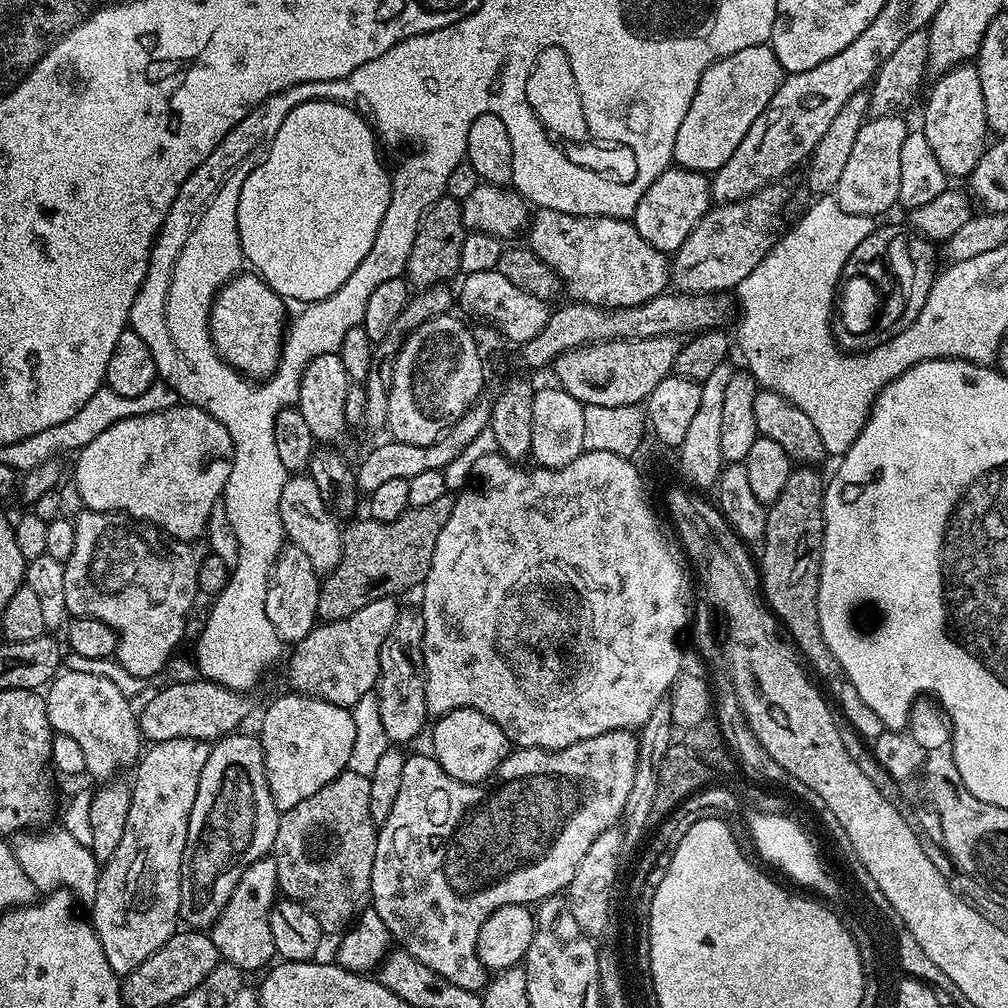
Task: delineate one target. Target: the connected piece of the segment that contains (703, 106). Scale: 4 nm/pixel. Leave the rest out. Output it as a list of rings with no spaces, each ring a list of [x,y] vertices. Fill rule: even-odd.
[[[767,43],[746,46],[746,50],[715,60],[702,74],[702,82],[698,82],[698,90],[694,90],[690,110],[686,110],[682,126],[678,126],[673,161],[679,167],[705,174],[719,170],[726,158],[738,150],[738,142],[746,138],[746,130],[750,130],[757,118],[764,115],[781,79],[778,58]]]

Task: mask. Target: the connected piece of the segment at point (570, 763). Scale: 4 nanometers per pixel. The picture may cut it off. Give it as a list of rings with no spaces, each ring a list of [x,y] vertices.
[[[614,730],[598,734],[598,738],[586,738],[582,742],[574,742],[574,746],[559,748],[556,752],[552,752],[549,748],[516,748],[509,751],[504,761],[500,763],[498,775],[494,780],[496,785],[493,786],[492,792],[487,792],[487,787],[450,778],[431,755],[409,755],[403,767],[402,786],[399,787],[398,798],[390,809],[389,817],[378,828],[370,907],[378,914],[378,918],[382,918],[382,922],[386,922],[386,930],[403,951],[414,954],[418,962],[430,966],[430,970],[442,974],[442,978],[454,982],[454,986],[462,986],[462,990],[480,992],[490,979],[484,963],[476,953],[478,930],[482,922],[486,922],[486,918],[490,918],[494,910],[507,904],[536,906],[549,896],[563,893],[567,889],[568,883],[574,878],[574,870],[578,870],[578,862],[582,862],[582,857],[586,854],[586,850],[590,850],[594,838],[598,838],[598,834],[613,827],[621,819],[623,807],[626,806],[630,790],[633,789],[638,754],[637,733],[632,730]]]

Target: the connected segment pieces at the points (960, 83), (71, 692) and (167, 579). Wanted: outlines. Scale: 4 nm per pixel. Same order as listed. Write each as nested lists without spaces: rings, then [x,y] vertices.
[[[972,62],[956,65],[937,80],[940,81],[933,86],[928,105],[924,108],[922,131],[944,173],[949,178],[968,178],[974,166],[978,166],[978,158],[982,158],[990,136],[986,122],[986,102],[982,102],[982,82]]]
[[[61,671],[46,688],[48,720],[53,733],[65,732],[75,738],[86,758],[85,773],[96,782],[119,777],[123,768],[131,769],[142,756],[142,737],[133,701],[108,677],[98,674]]]
[[[87,510],[80,513],[74,521],[76,533],[74,534],[74,554],[64,563],[64,573],[66,574],[66,606],[73,617],[89,616],[98,618],[98,622],[106,622],[116,631],[116,664],[124,667],[132,676],[145,678],[145,676],[156,676],[168,664],[168,659],[172,656],[172,651],[180,644],[180,639],[184,636],[184,627],[188,624],[188,611],[192,608],[192,603],[198,597],[198,566],[200,556],[195,552],[193,545],[186,540],[176,540],[172,536],[167,536],[153,524],[145,524],[142,520],[136,520],[133,516],[127,516],[125,512],[89,512]]]

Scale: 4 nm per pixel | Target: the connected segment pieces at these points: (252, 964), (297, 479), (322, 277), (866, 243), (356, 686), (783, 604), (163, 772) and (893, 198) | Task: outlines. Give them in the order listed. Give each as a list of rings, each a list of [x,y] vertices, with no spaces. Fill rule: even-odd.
[[[275,855],[263,856],[244,871],[238,886],[234,886],[230,902],[226,902],[222,914],[212,923],[210,929],[212,941],[221,961],[238,966],[248,974],[255,968],[267,969],[273,963],[276,947],[270,934],[270,910],[276,904],[279,892]]]
[[[289,475],[288,481],[282,486],[280,513],[285,537],[291,544],[298,546],[298,550],[302,550],[306,558],[310,558],[310,566],[314,566],[317,574],[333,572],[342,556],[342,528],[341,525],[336,525],[339,524],[337,517],[332,515],[326,502],[322,502],[322,494],[318,491],[318,486],[314,486],[311,476]]]
[[[311,100],[294,106],[267,145],[268,153],[242,182],[238,238],[244,259],[285,301],[301,300],[301,305],[307,306],[334,294],[370,254],[378,226],[386,218],[392,193],[390,172],[380,161],[373,125],[352,108],[335,100]]]
[[[879,225],[854,248],[853,253],[846,260],[846,265],[843,266],[843,275],[870,280],[876,277],[874,275],[882,268],[892,271],[892,280],[896,283],[896,288],[890,289],[885,295],[878,336],[870,340],[871,347],[884,343],[892,337],[892,324],[896,324],[896,328],[906,330],[912,325],[914,318],[918,318],[922,306],[926,306],[926,298],[938,275],[936,252],[938,256],[938,248],[933,241],[927,240],[908,226],[894,228]]]
[[[383,596],[366,606],[356,608],[354,614],[350,614],[341,620],[330,620],[317,623],[315,628],[306,634],[291,649],[292,657],[288,660],[288,680],[292,683],[291,691],[302,696],[322,698],[331,704],[337,704],[346,709],[351,709],[367,692],[376,687],[376,679],[380,677],[380,651],[390,634],[390,630],[396,621],[398,611],[397,601],[391,596]]]
[[[812,466],[793,467],[790,478],[786,478],[786,490],[782,490],[782,494],[768,508],[762,541],[764,553],[760,556],[760,584],[764,587],[762,596],[772,615],[782,622],[783,627],[784,624],[788,627],[793,640],[791,643],[804,651],[803,659],[812,663],[811,671],[819,677],[837,675],[838,665],[822,638],[822,626],[818,622],[826,480],[816,472],[819,471]]]
[[[174,738],[152,744],[149,749],[134,768],[136,780],[131,783],[132,802],[130,814],[126,818],[126,834],[122,834],[118,850],[114,850],[111,858],[101,867],[97,897],[90,905],[90,923],[102,942],[106,962],[110,962],[110,970],[114,970],[121,978],[142,966],[150,954],[157,952],[178,931],[180,867],[184,864],[190,810],[194,806],[194,794],[198,794],[198,782],[206,766],[209,745],[202,740]]]
[[[903,115],[872,116],[858,130],[850,158],[843,167],[834,195],[846,214],[862,214],[879,218],[898,204],[898,185],[902,175],[902,142],[906,142],[910,125]]]

